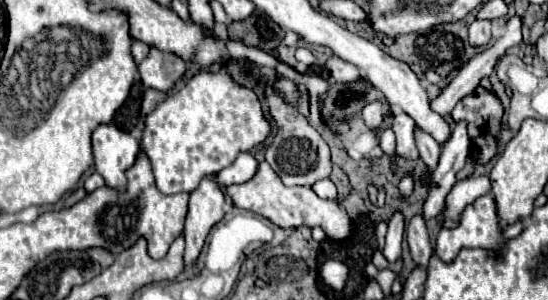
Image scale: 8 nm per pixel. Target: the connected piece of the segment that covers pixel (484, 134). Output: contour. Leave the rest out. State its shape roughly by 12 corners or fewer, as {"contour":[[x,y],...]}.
{"contour":[[481,85],[451,111],[467,121],[475,165],[497,157],[505,107]]}

